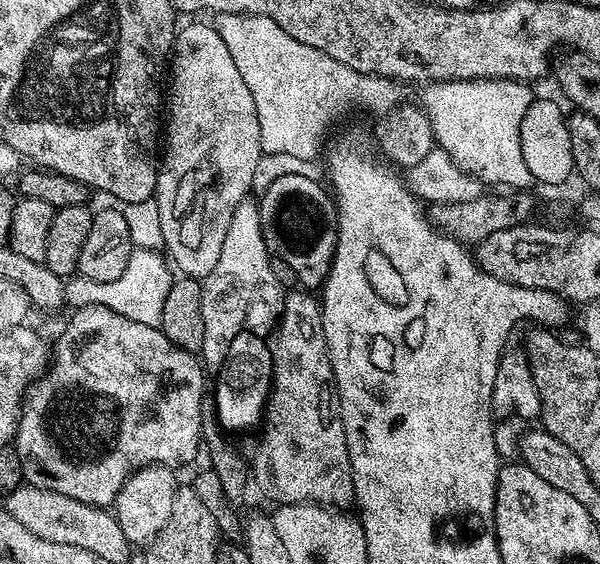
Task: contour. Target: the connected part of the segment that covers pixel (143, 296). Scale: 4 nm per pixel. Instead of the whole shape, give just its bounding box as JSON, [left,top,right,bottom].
[65,247,174,328]

